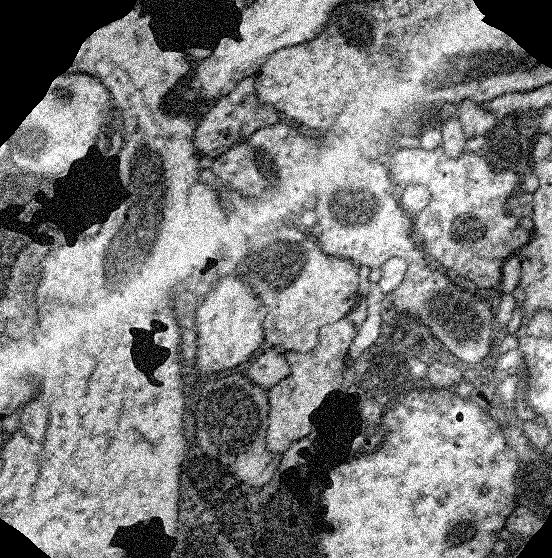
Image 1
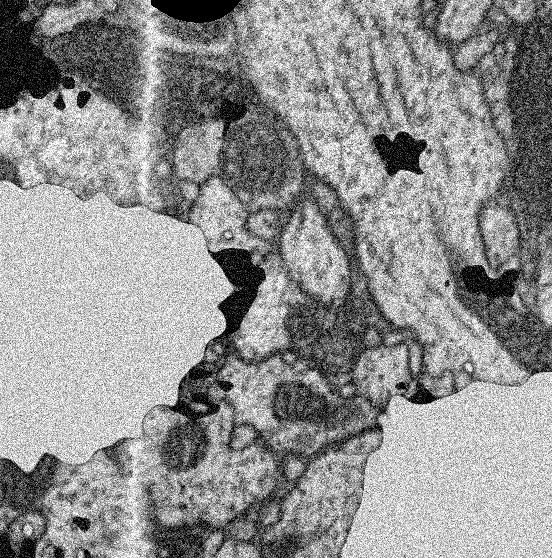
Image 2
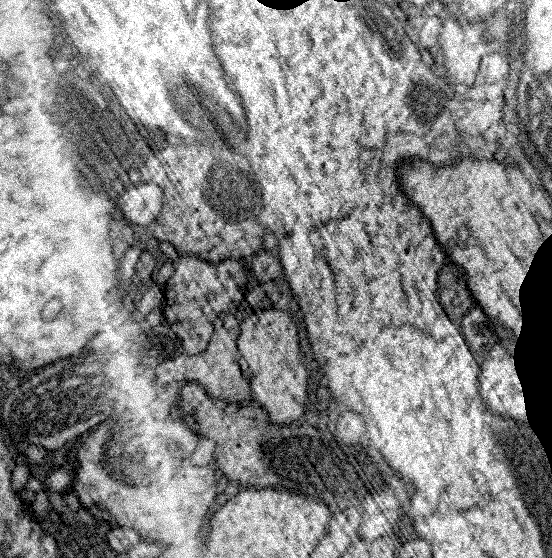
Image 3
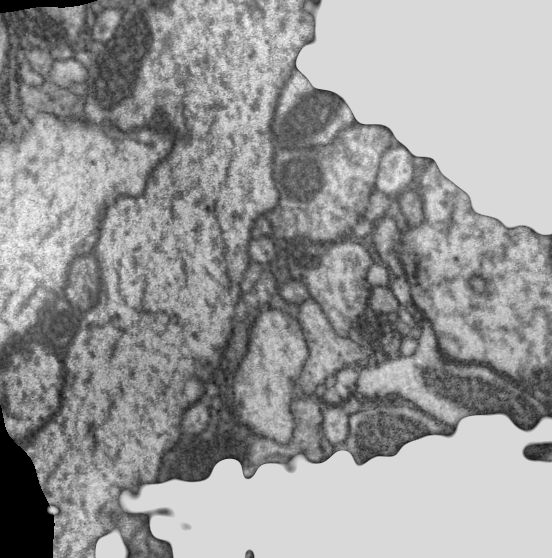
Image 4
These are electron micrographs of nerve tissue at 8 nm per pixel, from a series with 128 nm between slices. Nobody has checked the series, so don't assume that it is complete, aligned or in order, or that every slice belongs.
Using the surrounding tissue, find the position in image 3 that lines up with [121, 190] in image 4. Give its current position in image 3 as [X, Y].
[415, 199]

